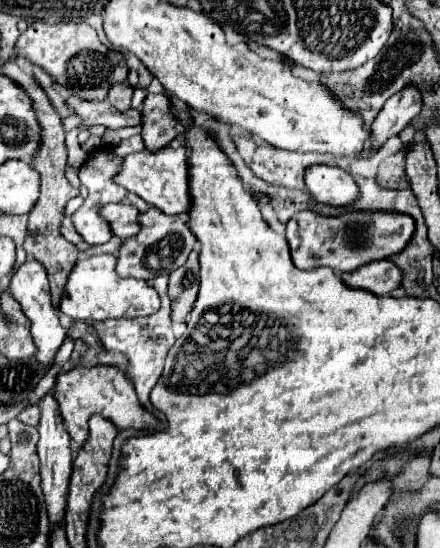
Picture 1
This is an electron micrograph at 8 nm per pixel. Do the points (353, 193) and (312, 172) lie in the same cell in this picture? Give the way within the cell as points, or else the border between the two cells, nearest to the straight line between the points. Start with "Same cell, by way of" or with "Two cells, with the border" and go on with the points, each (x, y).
Same cell, by way of (322, 170)

